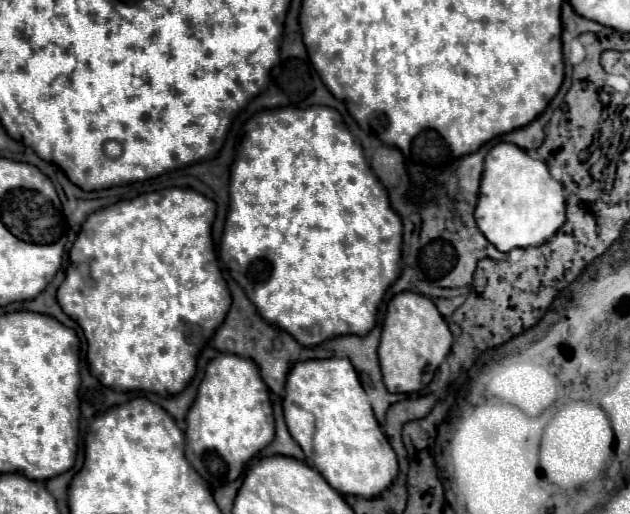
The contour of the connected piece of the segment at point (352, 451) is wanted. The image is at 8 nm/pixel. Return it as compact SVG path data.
M346 356L294 362L286 378L282 408L288 430L300 444L306 460L312 462L326 482L330 482L340 494L374 498L396 478L396 454L388 438L382 434L372 414L370 400Z

